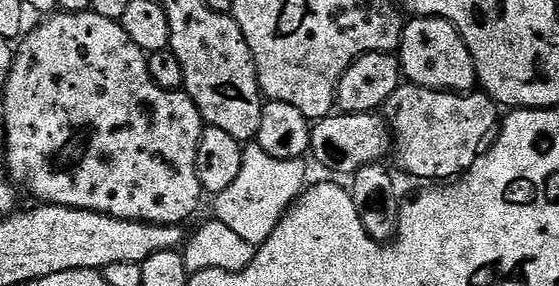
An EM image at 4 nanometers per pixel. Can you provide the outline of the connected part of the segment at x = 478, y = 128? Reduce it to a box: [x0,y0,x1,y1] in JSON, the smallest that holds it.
[384,83,500,183]

